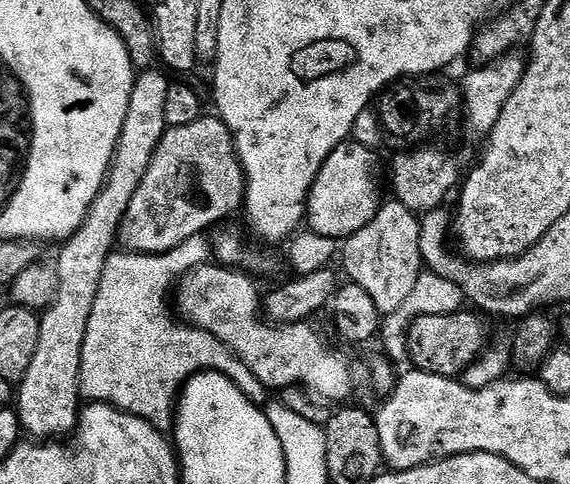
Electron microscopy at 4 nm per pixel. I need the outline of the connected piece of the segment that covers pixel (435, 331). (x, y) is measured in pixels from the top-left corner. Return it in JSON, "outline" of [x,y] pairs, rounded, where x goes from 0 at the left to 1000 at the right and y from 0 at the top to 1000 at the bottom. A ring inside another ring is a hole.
{"outline":[[[828,638],[768,655],[733,655],[733,663],[726,663],[716,682],[716,742],[721,756],[728,764],[761,771],[784,783],[812,777],[853,723],[849,667],[840,655]]]}

